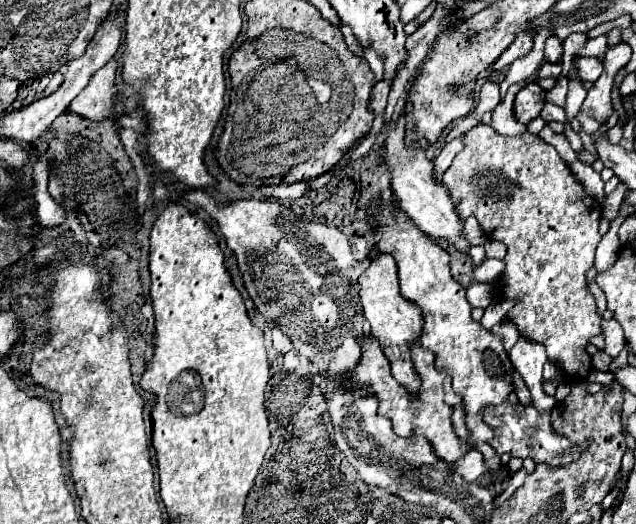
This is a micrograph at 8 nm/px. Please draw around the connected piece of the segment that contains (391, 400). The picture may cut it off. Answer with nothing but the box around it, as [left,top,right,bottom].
[349,335,465,465]

